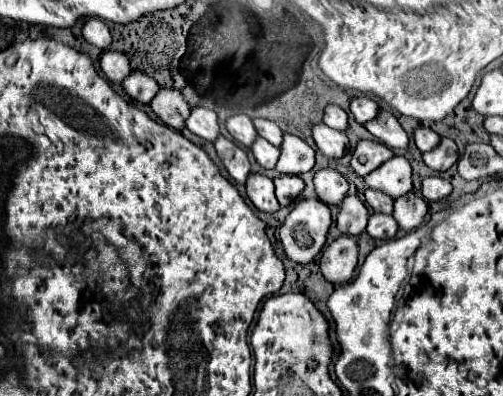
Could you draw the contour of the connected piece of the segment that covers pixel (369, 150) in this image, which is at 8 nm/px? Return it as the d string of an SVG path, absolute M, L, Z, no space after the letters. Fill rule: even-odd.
M360 140L352 154L350 166L354 168L354 172L358 176L366 176L372 170L376 170L378 166L382 166L386 160L390 160L392 156L394 156L394 152L384 144L372 142L372 140Z

